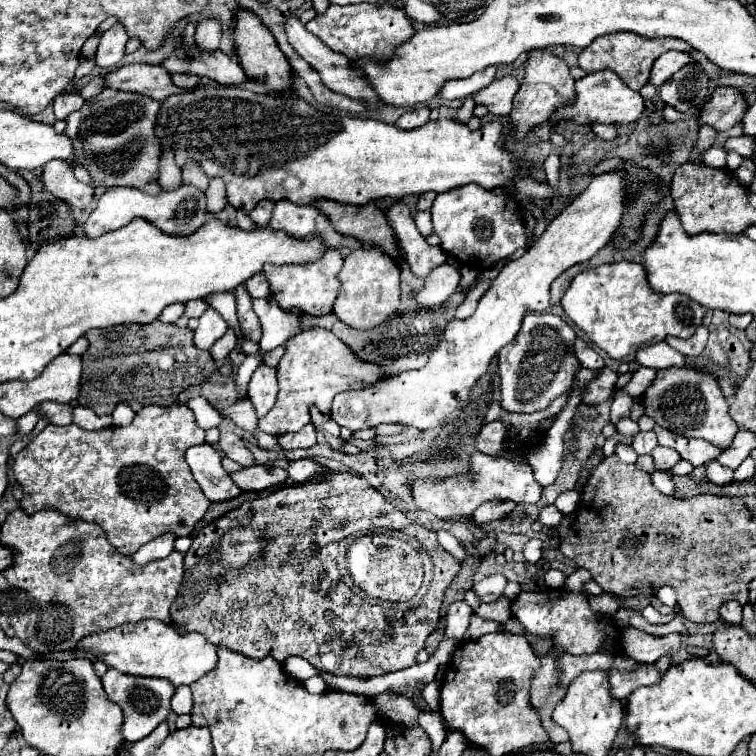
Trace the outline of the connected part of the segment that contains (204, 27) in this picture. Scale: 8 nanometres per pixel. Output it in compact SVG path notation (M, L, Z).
M203 20L195 32L195 44L201 52L213 52L219 48L221 40L221 22L219 20Z

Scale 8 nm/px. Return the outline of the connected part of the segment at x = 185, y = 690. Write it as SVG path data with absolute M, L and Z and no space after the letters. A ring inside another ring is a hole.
M187 685L175 689L171 699L171 709L177 715L189 714L192 708L192 693Z

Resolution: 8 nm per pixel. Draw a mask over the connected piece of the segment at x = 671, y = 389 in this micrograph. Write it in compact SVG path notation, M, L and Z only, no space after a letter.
M665 368L657 372L655 382L643 394L645 414L651 416L659 426L671 430L673 434L687 438L703 438L719 448L729 448L739 426L729 416L729 404L717 384L709 374L695 368Z

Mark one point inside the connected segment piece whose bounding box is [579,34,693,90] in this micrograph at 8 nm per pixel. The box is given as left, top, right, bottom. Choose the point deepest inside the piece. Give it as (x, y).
(631, 58)

